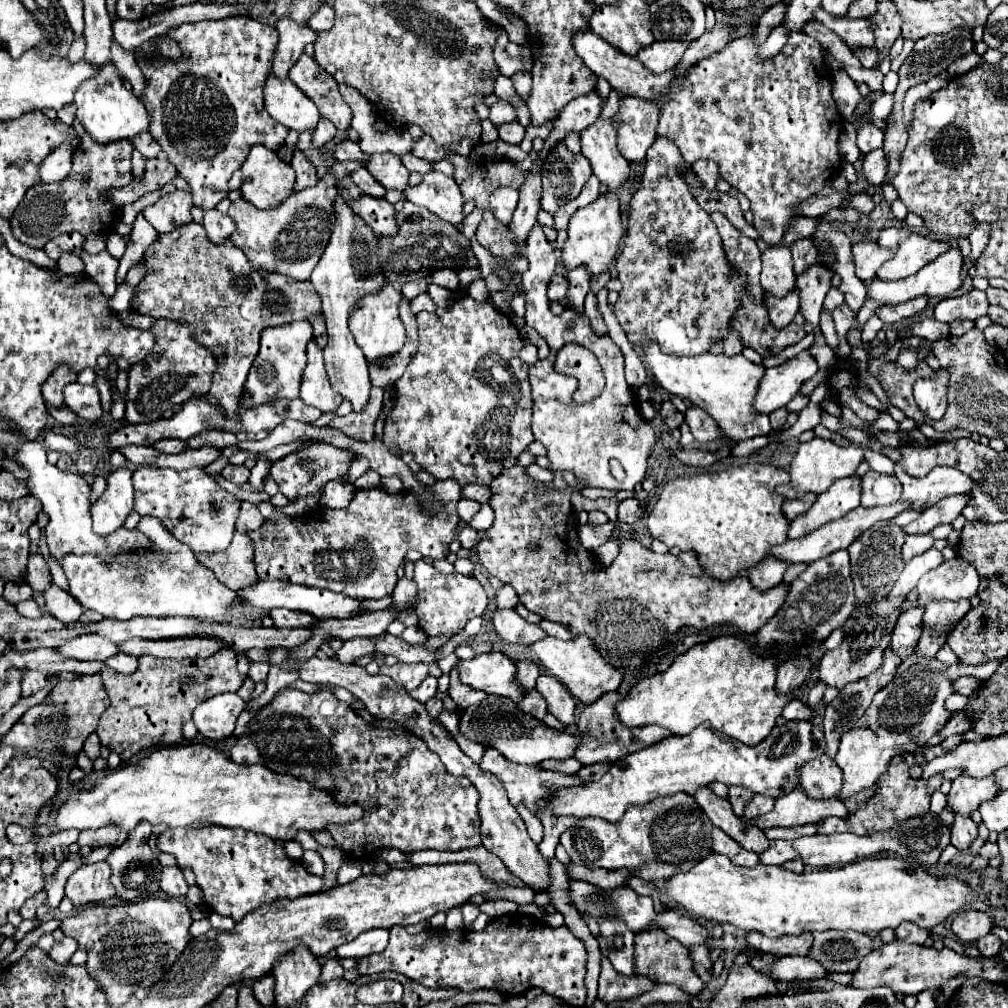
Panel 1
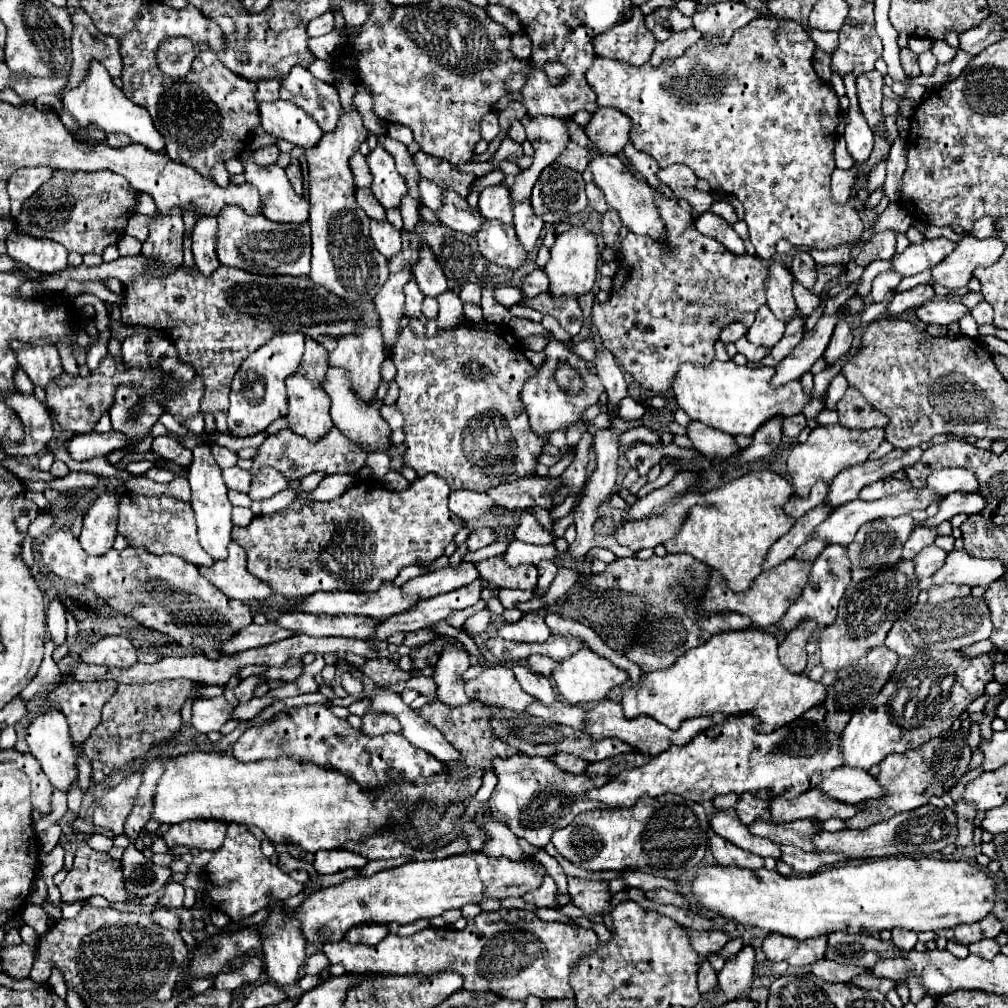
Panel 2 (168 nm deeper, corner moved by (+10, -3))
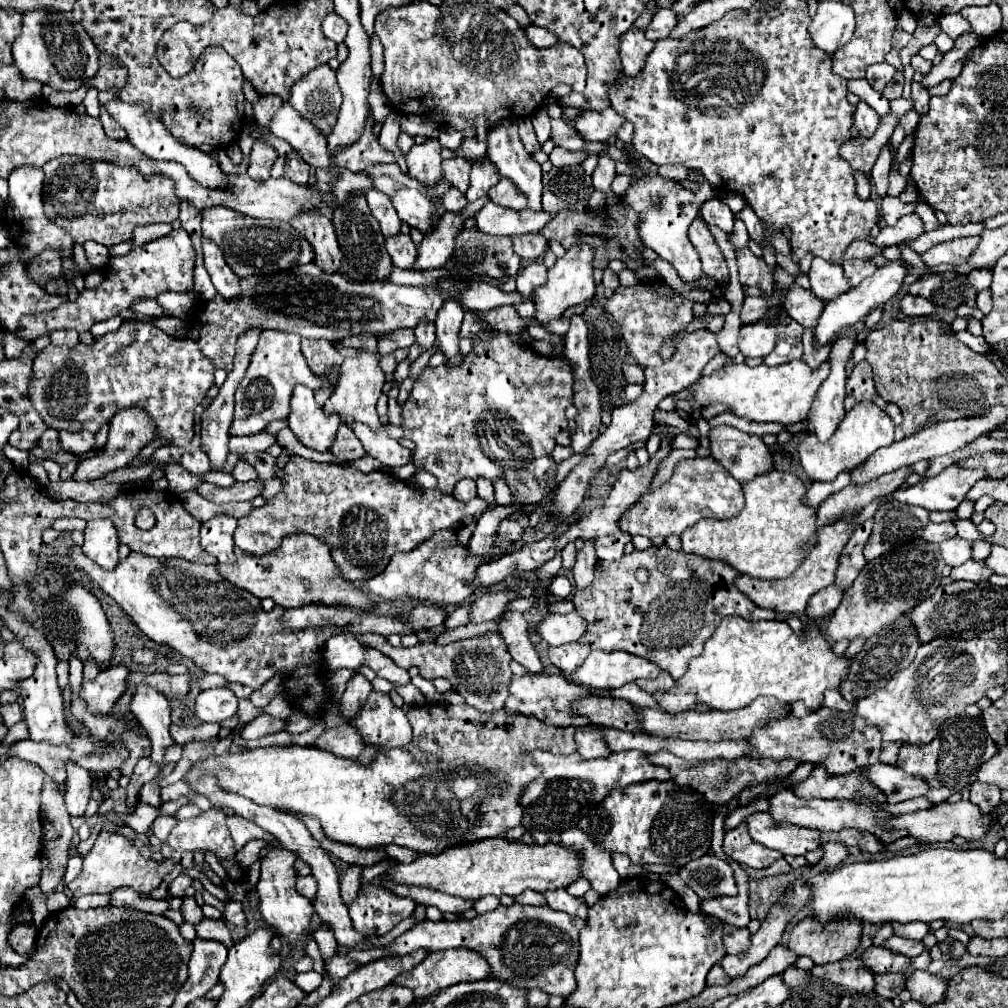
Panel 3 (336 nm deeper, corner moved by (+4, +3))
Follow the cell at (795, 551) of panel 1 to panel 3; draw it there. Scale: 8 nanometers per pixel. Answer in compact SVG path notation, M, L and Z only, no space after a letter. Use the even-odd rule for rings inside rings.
M950 466L942 470L938 476L918 482L906 490L898 488L884 498L884 502L902 502L912 506L922 506L926 510L956 510L956 506L964 500L964 494L984 478L982 470L964 470L958 466Z

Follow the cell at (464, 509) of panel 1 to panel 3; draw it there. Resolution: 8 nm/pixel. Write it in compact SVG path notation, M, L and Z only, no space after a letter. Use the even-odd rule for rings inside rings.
M470 478L468 480L460 480L452 492L452 496L460 502L470 502L474 500L478 494L476 494L476 482L472 482Z

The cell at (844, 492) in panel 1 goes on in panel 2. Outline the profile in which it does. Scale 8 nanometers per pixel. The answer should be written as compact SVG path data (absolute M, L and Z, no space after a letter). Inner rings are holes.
M914 446L908 450L892 450L880 460L868 460L864 464L842 470L830 484L830 494L826 498L826 504L838 508L842 504L848 504L850 500L856 500L864 486L890 478L894 472L904 470L914 462L918 462L920 456L922 456L922 448Z

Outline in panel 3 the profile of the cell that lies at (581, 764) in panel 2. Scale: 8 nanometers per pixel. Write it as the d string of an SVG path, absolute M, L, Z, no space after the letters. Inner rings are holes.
M578 728L574 734L576 740L576 752L584 758L602 758L608 756L610 750L604 746L604 742L600 742L600 734L596 734L596 730L588 730L588 728Z

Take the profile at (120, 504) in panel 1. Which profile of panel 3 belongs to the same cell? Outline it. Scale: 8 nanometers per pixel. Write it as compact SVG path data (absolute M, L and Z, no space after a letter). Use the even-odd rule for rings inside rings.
M100 518L100 520L88 522L88 526L84 530L82 550L90 560L94 560L98 566L110 570L120 560L118 546L120 546L120 540L118 540L112 520Z

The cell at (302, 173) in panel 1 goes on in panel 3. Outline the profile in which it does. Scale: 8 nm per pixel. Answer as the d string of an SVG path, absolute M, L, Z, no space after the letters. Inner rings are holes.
M290 152L286 156L286 170L284 170L284 176L288 180L292 180L294 184L300 184L300 186L306 186L308 184L308 178L310 178L310 166L302 160L300 152Z

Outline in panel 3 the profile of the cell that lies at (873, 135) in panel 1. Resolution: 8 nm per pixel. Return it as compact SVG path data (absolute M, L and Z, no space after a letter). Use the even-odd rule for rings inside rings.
M858 102L854 112L854 126L858 134L864 138L870 138L876 132L878 124L880 124L880 116L876 114L876 110L872 110L866 102Z

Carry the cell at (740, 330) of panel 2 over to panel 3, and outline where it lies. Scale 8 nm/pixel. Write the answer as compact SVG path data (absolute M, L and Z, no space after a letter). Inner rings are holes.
M782 292L782 298L778 294L774 294L772 298L754 298L754 296L746 296L744 298L744 304L742 304L742 310L740 310L740 320L742 324L754 324L758 322L760 318L764 318L764 314L772 308L772 306L778 306L780 302L784 300L784 292Z

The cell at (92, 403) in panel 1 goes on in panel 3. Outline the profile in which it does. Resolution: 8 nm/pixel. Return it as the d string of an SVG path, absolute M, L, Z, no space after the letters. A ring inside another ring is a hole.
M128 322L122 324L116 332L110 332L102 338L96 338L92 346L78 344L74 348L68 346L46 346L34 358L34 372L32 372L32 402L44 422L48 422L54 430L90 430L98 432L98 428L110 418L126 408L126 406L140 406L148 410L148 414L156 420L158 432L156 436L164 436L170 444L186 446L194 436L194 412L196 406L204 402L210 386L214 384L214 366L212 362L200 352L192 338L172 338L158 330L154 324L148 322Z

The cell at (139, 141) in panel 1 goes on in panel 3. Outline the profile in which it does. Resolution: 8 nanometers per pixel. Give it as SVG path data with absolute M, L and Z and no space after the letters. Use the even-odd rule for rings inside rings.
M102 108L102 112L100 112L100 122L104 124L104 130L106 130L106 134L110 136L110 138L116 138L116 140L126 140L126 130Z

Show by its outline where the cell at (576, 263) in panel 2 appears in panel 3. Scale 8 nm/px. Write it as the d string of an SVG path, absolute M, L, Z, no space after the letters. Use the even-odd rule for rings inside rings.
M588 244L572 246L566 250L562 258L556 260L556 264L548 270L548 282L534 290L534 304L536 304L536 320L538 322L550 322L558 318L566 308L582 304L594 296L596 284L594 284L594 248Z

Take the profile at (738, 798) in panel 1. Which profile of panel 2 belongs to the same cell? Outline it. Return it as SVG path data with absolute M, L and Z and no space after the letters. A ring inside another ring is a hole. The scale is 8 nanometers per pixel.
M744 792L744 794L740 796L740 802L738 802L738 806L736 806L736 812L738 812L738 818L740 818L746 826L750 826L750 824L752 824L758 816L762 816L762 812L768 810L768 808L770 808L770 802L758 800L758 798L750 796L748 792Z

